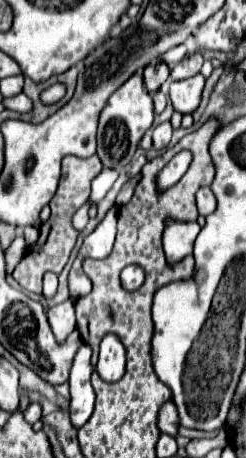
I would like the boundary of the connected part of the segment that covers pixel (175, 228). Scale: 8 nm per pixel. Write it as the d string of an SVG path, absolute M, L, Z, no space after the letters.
M167 220L163 232L163 248L169 264L181 262L185 256L193 254L193 244L201 226L197 222L173 222Z

